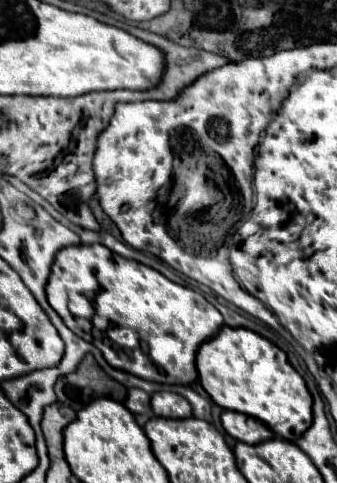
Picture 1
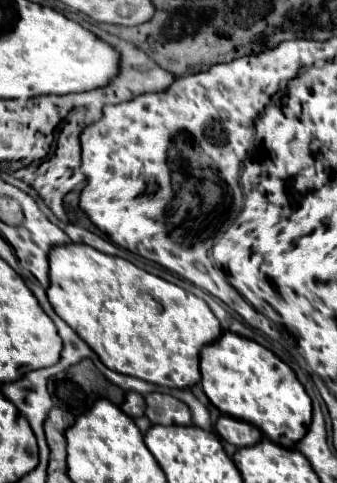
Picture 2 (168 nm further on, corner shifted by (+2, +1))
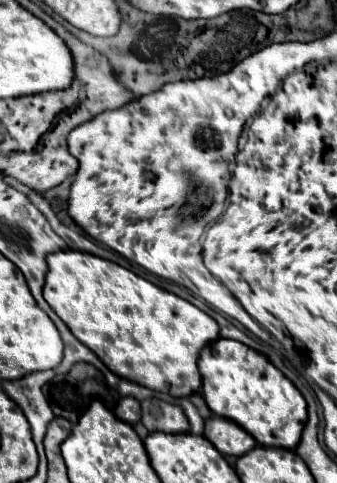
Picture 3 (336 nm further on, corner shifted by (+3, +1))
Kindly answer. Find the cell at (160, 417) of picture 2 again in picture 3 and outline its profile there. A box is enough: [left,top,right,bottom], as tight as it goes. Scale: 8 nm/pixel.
[142,399,190,433]

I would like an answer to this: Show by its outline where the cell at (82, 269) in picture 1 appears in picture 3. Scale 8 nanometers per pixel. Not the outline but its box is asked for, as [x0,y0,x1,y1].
[44,249,220,397]

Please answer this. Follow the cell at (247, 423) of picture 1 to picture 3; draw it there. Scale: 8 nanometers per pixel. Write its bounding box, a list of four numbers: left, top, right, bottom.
[204,417,256,457]

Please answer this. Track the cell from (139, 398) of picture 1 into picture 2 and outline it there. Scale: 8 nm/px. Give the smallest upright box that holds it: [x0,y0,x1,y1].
[121,391,145,417]

